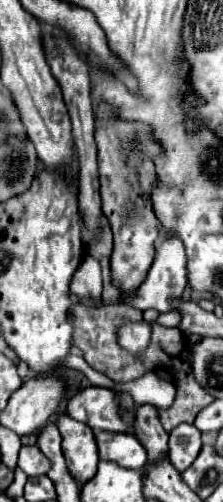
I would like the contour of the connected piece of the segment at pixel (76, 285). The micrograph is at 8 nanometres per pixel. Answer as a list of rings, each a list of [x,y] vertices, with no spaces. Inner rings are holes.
[[[90,254],[84,256],[82,264],[78,266],[72,284],[70,284],[72,294],[78,298],[90,298],[100,302],[102,298],[102,276],[100,276],[100,264],[94,260]]]

